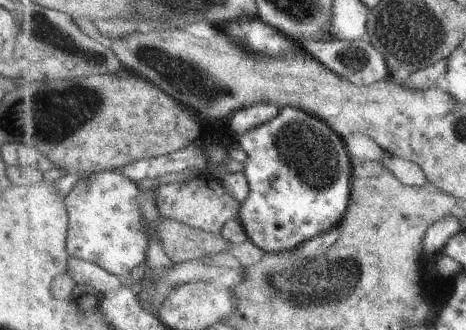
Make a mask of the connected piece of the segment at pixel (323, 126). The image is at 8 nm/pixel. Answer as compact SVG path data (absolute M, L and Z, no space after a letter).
M282 107L277 117L241 134L237 141L248 158L244 163L250 191L240 205L240 222L249 240L266 254L295 249L307 240L313 240L341 225L350 206L353 164L345 140L338 131L318 116L295 107Z

